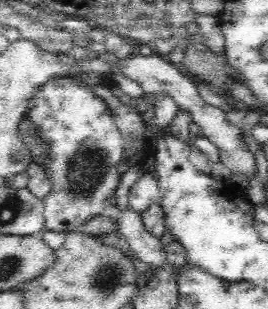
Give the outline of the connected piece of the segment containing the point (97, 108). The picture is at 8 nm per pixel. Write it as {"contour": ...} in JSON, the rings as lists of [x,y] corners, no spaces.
{"contour":[[[56,76],[43,83],[27,105],[27,116],[31,120],[33,137],[42,137],[48,143],[48,162],[44,165],[45,172],[51,180],[51,192],[44,197],[44,231],[69,233],[78,230],[87,219],[101,215],[115,195],[120,185],[119,161],[123,157],[124,137],[114,125],[112,113],[106,102],[83,81],[67,76]]]}

